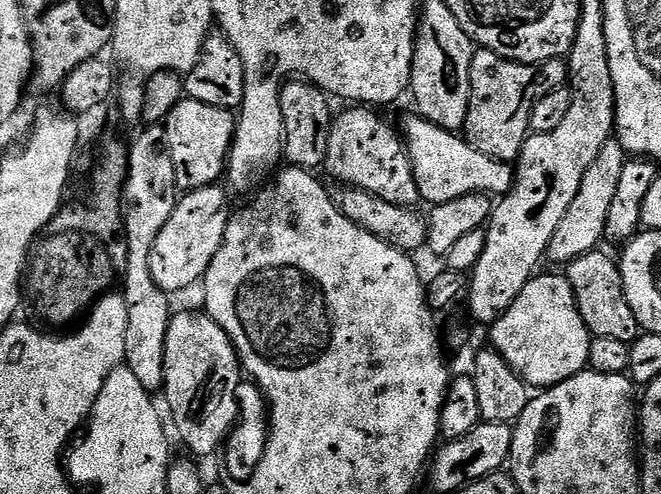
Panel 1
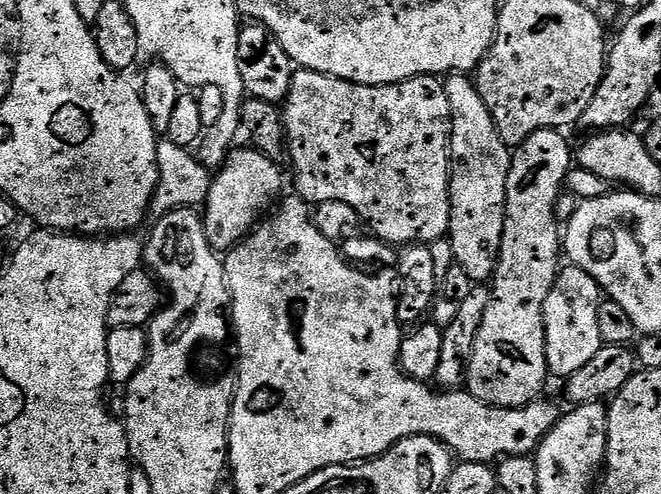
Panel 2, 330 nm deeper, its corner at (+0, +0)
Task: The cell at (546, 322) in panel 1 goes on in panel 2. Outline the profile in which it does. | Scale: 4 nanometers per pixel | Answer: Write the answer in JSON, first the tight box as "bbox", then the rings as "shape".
{"bbox":[544,266,604,378],"shape":[[[575,266],[561,267],[544,307],[544,341],[546,362],[553,377],[567,378],[574,370],[582,370],[604,343],[598,334],[598,306],[602,289],[596,279]]]}

